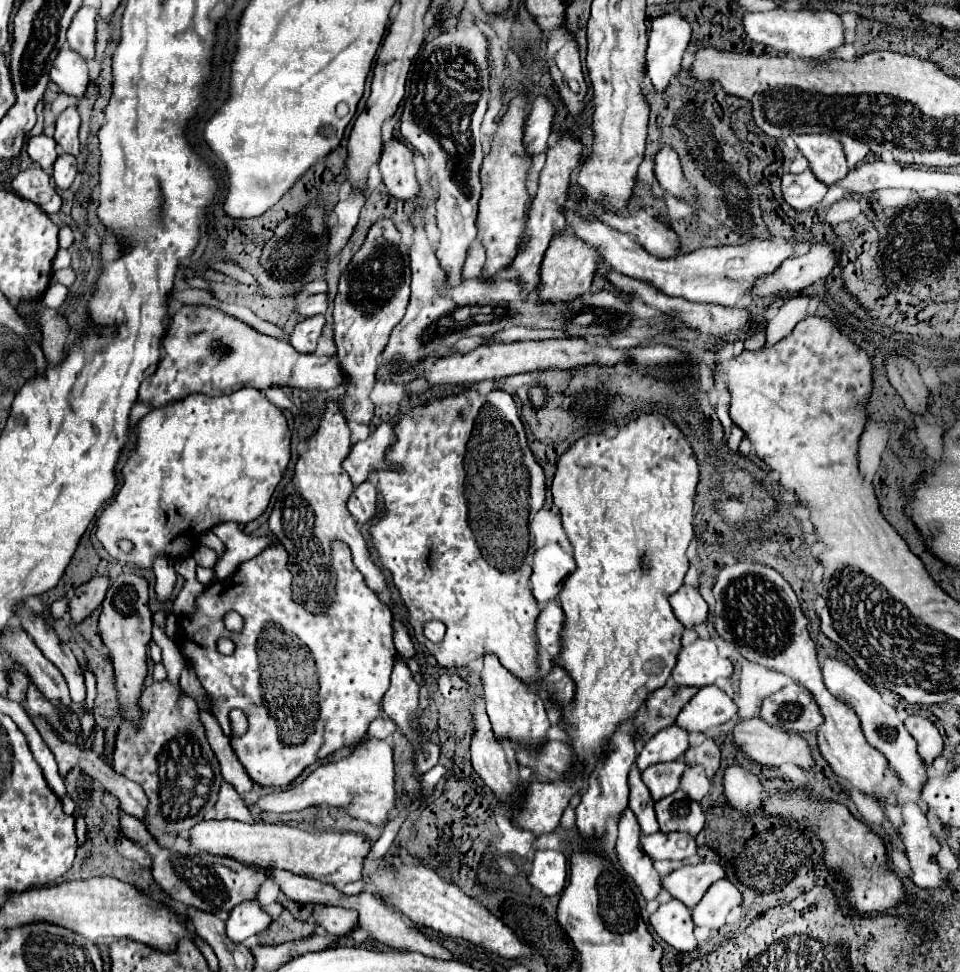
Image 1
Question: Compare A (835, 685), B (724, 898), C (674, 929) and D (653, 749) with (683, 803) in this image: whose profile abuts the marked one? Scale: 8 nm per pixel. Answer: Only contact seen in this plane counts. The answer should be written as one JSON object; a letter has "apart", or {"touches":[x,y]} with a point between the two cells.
{"A":"apart","B":"apart","C":"apart","D":"apart"}

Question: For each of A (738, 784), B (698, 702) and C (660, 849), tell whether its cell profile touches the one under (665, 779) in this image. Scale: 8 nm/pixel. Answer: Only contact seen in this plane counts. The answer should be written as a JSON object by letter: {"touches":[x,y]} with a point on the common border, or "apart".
{"A":"apart","B":"apart","C":"apart"}

